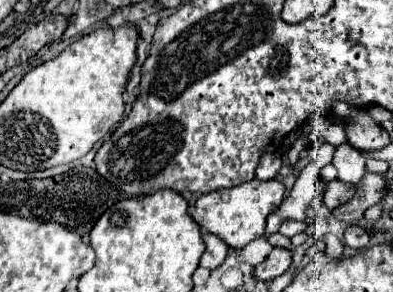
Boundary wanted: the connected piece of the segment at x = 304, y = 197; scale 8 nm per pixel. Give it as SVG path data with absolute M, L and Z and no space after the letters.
M311 163L307 165L297 181L295 181L295 187L291 191L291 195L281 203L281 207L277 211L273 211L267 219L267 227L265 227L265 235L263 237L269 237L273 233L279 231L281 223L287 221L287 219L293 219L293 221L303 221L305 219L305 211L309 207L309 203L325 191L325 183L321 181L321 173L317 169L317 163Z

